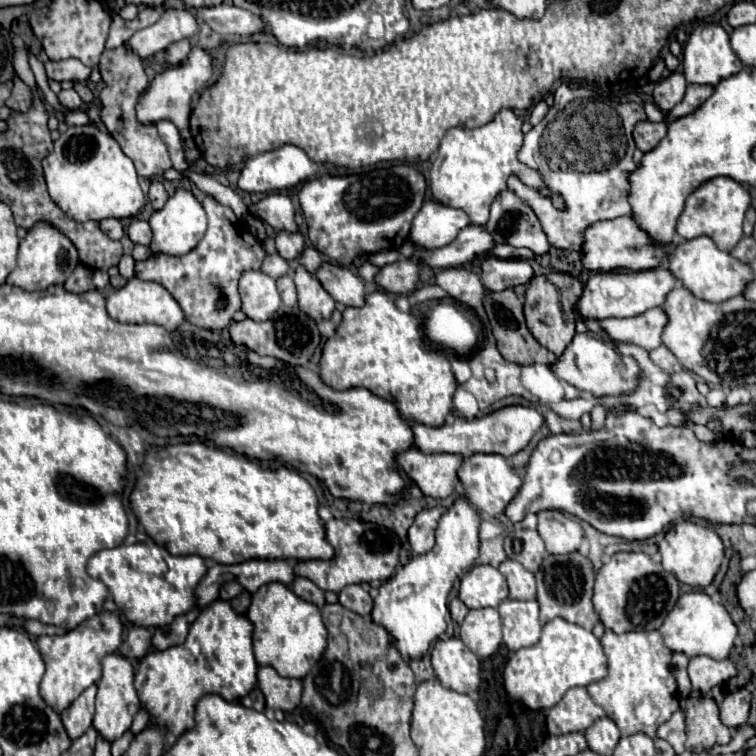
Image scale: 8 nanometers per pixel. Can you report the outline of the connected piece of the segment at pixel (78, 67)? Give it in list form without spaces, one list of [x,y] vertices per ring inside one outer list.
[[[68,58],[68,60],[48,60],[44,62],[44,68],[46,68],[46,74],[50,80],[58,80],[58,82],[64,82],[64,80],[72,80],[72,82],[86,82],[88,80],[88,74],[90,74],[90,68],[84,66],[80,60],[76,58]]]

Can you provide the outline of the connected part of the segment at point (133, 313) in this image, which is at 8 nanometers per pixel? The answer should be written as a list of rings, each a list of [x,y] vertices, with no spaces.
[[[132,278],[124,288],[108,292],[106,310],[112,320],[128,324],[160,324],[166,330],[176,330],[184,322],[184,314],[176,300],[170,296],[170,292],[156,282],[144,282],[140,278]]]

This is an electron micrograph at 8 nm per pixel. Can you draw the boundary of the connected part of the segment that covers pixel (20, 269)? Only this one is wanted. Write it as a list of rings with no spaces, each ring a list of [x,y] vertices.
[[[40,220],[20,240],[18,264],[10,272],[6,282],[18,288],[24,288],[24,290],[46,290],[52,284],[64,284],[72,276],[78,264],[80,264],[80,258],[78,258],[78,250],[72,244],[72,240],[68,240],[68,236],[64,236],[50,222]]]

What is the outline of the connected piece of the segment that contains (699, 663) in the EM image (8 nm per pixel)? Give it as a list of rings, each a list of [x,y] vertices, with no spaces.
[[[694,656],[688,664],[688,676],[692,688],[706,694],[710,688],[728,682],[738,674],[732,660],[714,660],[708,656]]]

